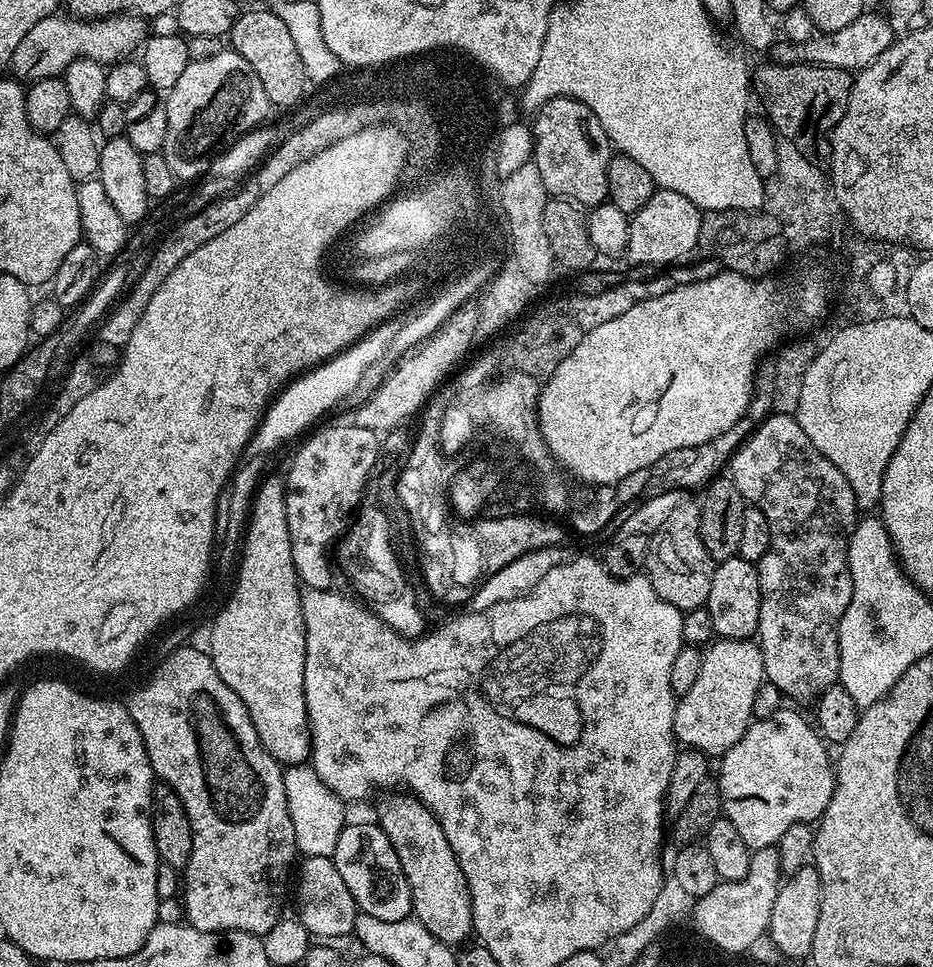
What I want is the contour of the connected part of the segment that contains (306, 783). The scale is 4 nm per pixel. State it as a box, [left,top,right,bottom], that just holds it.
[283,763,346,857]

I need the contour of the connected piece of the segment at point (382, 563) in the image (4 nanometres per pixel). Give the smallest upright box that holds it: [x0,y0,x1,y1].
[337,500,426,639]

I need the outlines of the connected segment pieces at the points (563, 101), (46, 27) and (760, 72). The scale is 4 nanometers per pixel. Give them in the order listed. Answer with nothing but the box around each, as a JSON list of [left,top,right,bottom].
[[530,96,610,210],[9,14,146,82],[750,62,852,166]]

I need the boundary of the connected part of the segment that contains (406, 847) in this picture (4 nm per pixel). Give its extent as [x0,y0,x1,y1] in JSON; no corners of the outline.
[378,794,473,946]

